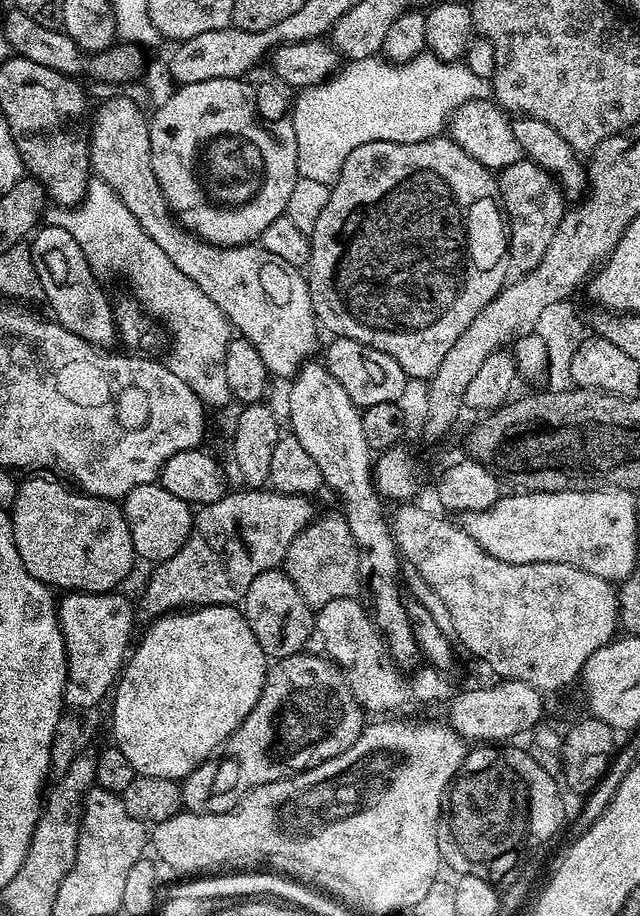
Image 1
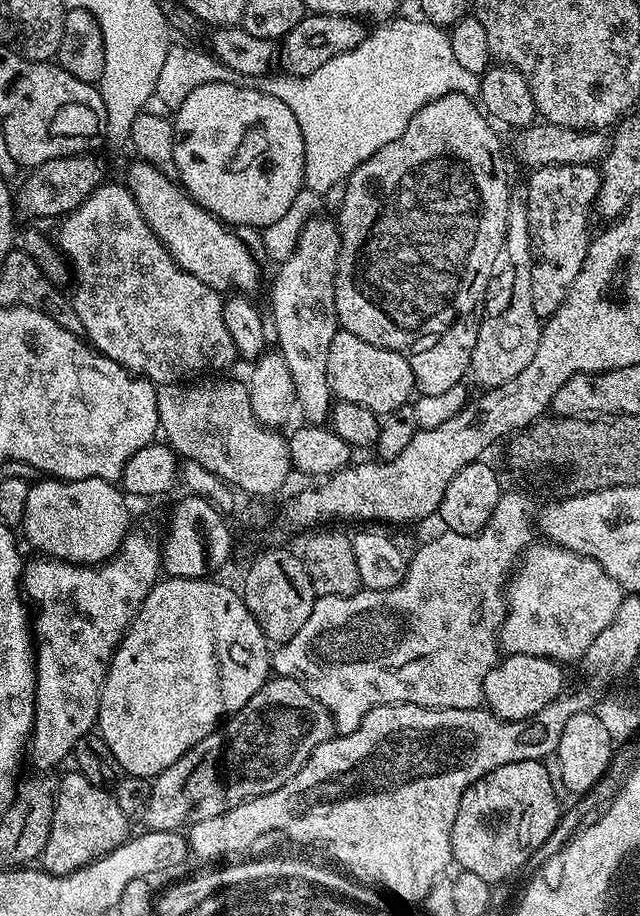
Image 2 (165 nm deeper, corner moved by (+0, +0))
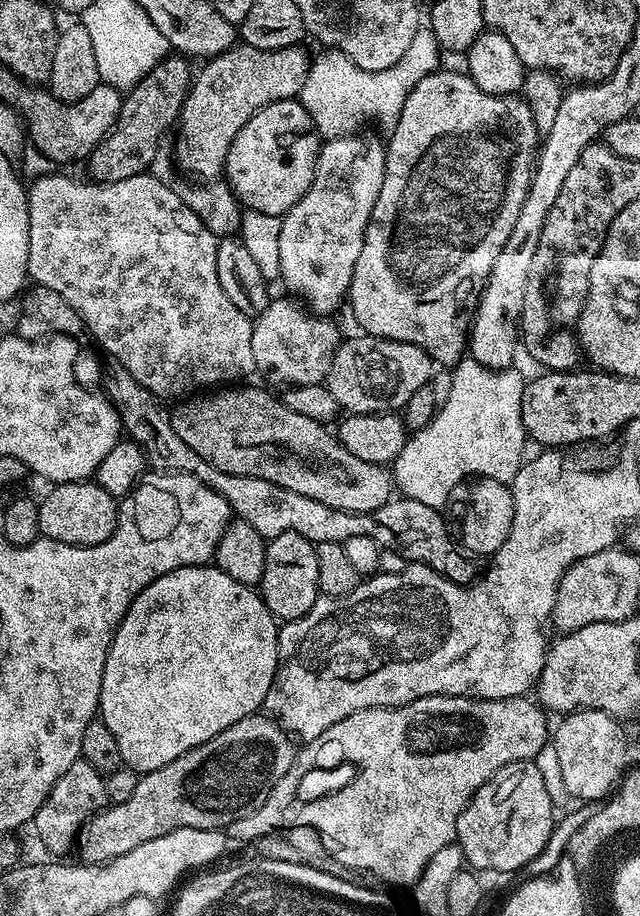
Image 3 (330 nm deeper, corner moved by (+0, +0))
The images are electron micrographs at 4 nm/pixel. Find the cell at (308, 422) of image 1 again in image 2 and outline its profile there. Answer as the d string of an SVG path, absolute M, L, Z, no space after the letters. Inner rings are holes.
M325 214L316 215L306 222L294 252L277 267L280 269L272 284L270 324L274 329L274 340L276 336L275 347L290 370L290 378L294 378L299 415L304 415L303 419L310 424L323 425L329 419L334 403L326 358L330 358L330 342L334 342L338 330L334 278L339 253L339 223Z

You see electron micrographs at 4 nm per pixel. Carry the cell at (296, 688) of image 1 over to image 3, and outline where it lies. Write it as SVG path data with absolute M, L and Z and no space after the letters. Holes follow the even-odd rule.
M257 714L242 718L242 722L234 722L234 726L222 730L222 734L182 754L174 762L153 772L143 773L134 794L130 794L126 802L109 803L101 812L95 812L80 829L79 859L86 864L106 864L109 860L134 850L134 846L150 842L150 838L162 838L162 834L170 834L179 828L224 830L231 820L247 821L253 812L260 809L262 802L266 802L278 778L282 778L286 770L290 770L296 760L297 751L293 737L285 732L280 721L271 715Z

